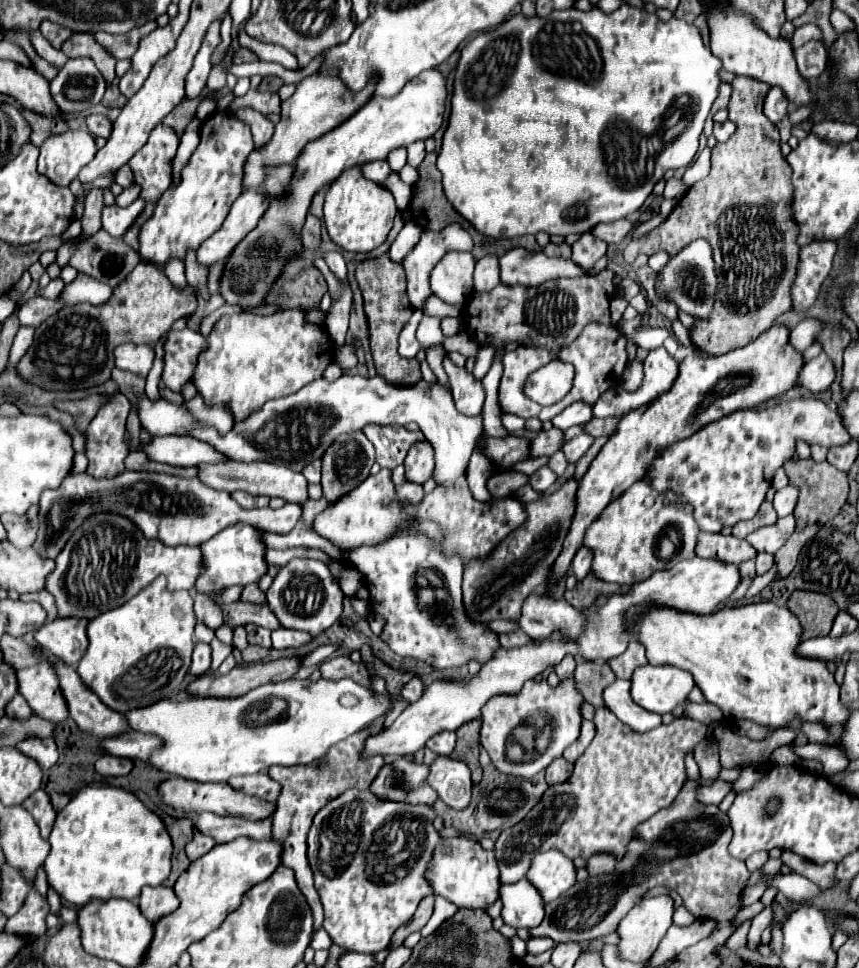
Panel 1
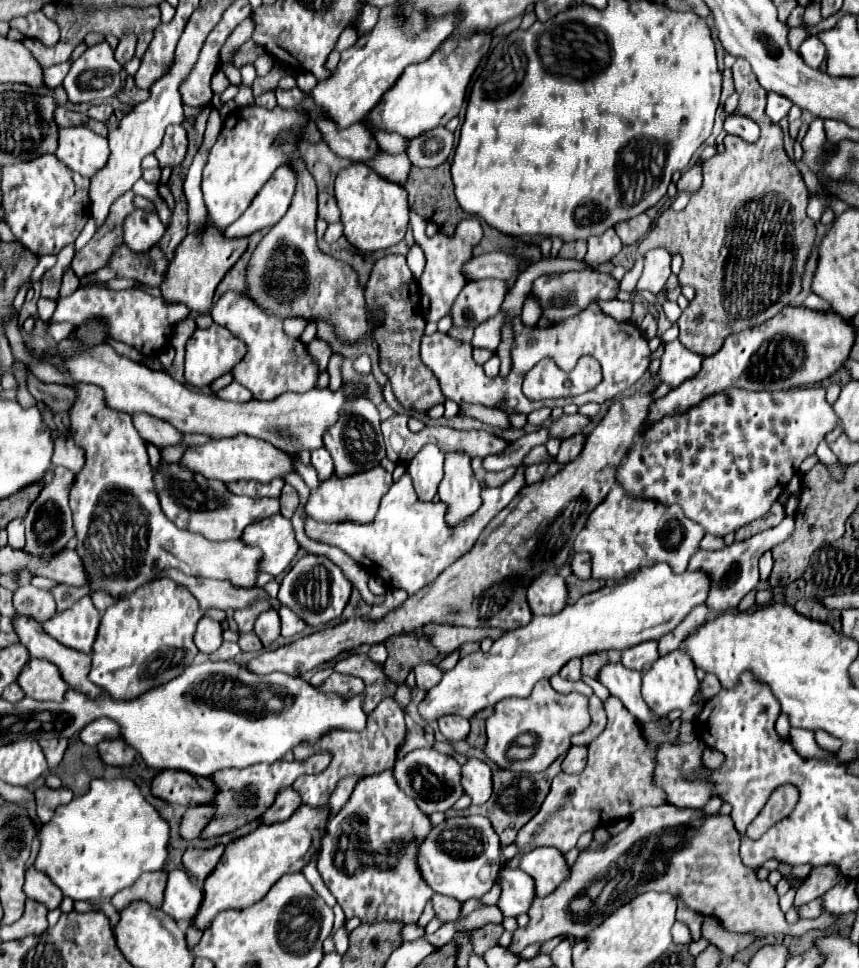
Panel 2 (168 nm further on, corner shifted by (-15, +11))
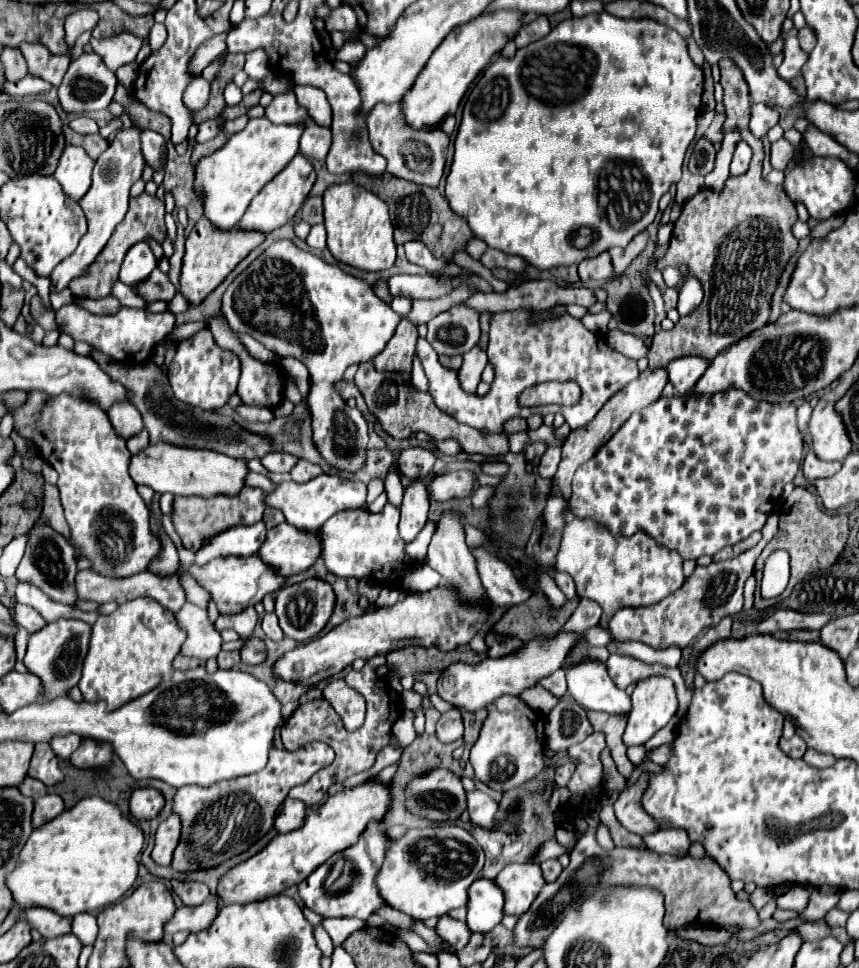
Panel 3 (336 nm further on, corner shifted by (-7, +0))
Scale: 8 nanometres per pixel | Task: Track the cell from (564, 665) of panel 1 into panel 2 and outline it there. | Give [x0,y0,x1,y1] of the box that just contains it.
[558,658,580,680]

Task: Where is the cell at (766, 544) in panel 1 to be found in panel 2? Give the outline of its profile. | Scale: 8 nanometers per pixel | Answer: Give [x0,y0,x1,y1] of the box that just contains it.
[688,516,794,612]

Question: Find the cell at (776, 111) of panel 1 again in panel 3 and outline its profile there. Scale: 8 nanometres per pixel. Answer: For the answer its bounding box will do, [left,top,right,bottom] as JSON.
[750,105,778,137]

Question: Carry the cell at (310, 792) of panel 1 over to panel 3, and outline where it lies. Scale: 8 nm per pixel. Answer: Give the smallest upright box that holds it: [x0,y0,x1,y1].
[280,655,402,807]

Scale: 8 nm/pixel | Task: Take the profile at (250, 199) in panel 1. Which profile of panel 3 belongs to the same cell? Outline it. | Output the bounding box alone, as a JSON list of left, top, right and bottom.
[238,153,316,233]

